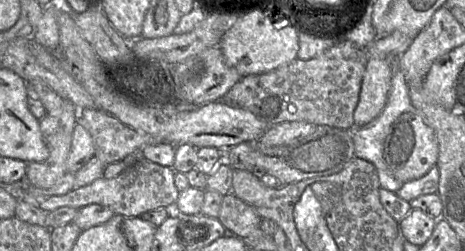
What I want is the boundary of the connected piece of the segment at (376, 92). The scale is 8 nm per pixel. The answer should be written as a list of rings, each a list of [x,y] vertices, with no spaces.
[[[368,58],[359,101],[353,114],[356,128],[365,126],[379,116],[387,102],[391,79],[392,65],[387,58]]]

